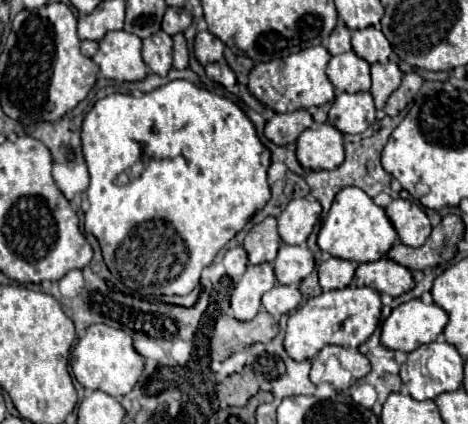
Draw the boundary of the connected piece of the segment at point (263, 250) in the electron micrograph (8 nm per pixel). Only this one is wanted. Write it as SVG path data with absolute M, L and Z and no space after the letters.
M265 218L261 224L253 226L243 242L251 264L273 262L277 256L279 244L281 244L281 240L279 240L275 218Z

